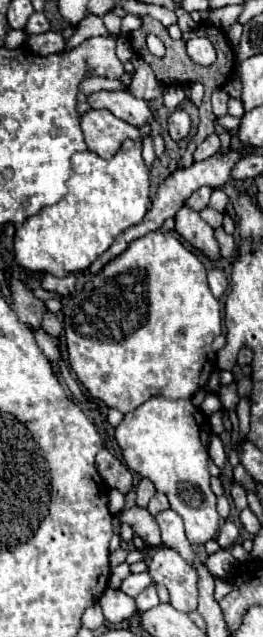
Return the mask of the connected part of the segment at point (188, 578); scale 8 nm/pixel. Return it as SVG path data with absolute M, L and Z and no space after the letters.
M158 548L148 560L148 574L154 584L164 584L170 592L170 604L180 612L196 610L198 574L176 550Z

